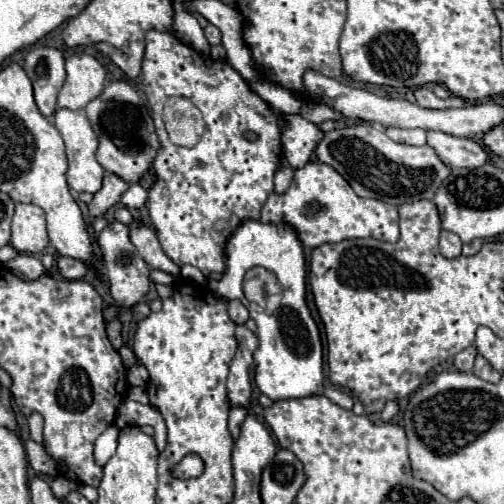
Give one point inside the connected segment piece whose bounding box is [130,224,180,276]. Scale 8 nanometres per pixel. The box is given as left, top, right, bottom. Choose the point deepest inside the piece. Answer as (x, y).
(144, 238)

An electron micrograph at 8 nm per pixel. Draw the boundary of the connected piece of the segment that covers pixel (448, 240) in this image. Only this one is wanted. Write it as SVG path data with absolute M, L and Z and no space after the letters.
M442 230L442 234L440 234L440 252L442 252L442 256L456 258L456 256L460 256L460 250L462 250L462 240L454 232Z

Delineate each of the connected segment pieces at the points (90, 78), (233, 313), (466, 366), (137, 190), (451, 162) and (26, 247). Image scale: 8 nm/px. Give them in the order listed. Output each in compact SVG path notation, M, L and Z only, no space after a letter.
M74 54L66 60L66 82L58 94L58 106L82 110L90 100L100 96L106 70L90 54Z
M230 300L230 302L228 302L228 314L230 314L230 318L232 318L236 324L246 324L246 320L250 318L246 306L244 306L240 300Z
M468 346L466 350L462 350L454 356L454 368L460 372L472 372L474 358L476 358L476 346Z
M132 184L120 198L120 204L126 206L128 210L136 210L136 208L142 208L148 200L148 192L140 186L140 184Z
M428 130L426 134L428 146L434 148L436 156L440 156L440 160L448 164L448 168L480 168L488 162L488 152L480 142L432 130Z
M16 204L12 218L12 238L10 244L18 252L42 254L48 246L46 218L44 210L36 204Z

